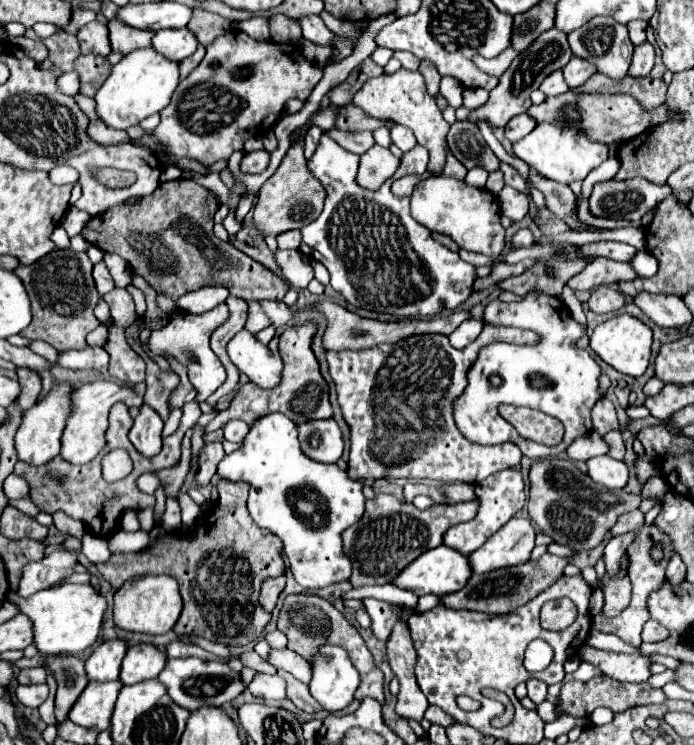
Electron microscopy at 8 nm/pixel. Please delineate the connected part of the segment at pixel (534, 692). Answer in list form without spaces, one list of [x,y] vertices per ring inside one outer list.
[[[530,678],[526,682],[528,686],[528,698],[534,702],[534,704],[540,704],[546,700],[546,692],[548,692],[548,684],[542,682],[542,680],[536,680],[536,678]]]

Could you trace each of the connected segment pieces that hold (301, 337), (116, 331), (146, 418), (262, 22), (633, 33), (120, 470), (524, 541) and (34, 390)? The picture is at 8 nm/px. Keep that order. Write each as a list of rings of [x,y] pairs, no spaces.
[[[304,324],[304,326],[290,326],[284,330],[280,336],[280,356],[284,360],[284,370],[282,370],[282,380],[274,388],[258,388],[256,384],[244,384],[232,398],[230,406],[222,412],[216,414],[216,418],[204,428],[204,432],[214,432],[222,428],[230,420],[244,420],[252,424],[256,418],[266,416],[270,412],[282,412],[286,414],[292,422],[308,422],[314,418],[330,418],[332,416],[332,406],[328,402],[328,386],[318,370],[318,360],[314,358],[314,352],[310,348],[314,336],[314,324]]]
[[[110,326],[110,338],[108,338],[104,348],[110,354],[108,372],[114,378],[128,380],[132,384],[144,380],[146,362],[134,350],[130,350],[130,344],[126,340],[126,332],[122,328]]]
[[[142,404],[128,438],[142,456],[152,458],[162,450],[162,428],[162,418],[148,404]]]
[[[254,16],[248,18],[244,22],[240,22],[240,30],[242,32],[250,32],[250,36],[254,40],[270,40],[270,28],[268,28],[268,16]]]
[[[632,20],[630,24],[626,24],[630,40],[634,46],[642,44],[646,40],[646,26],[648,26],[648,22],[644,22],[644,20]]]
[[[115,449],[108,453],[102,460],[102,476],[110,483],[114,483],[127,474],[130,474],[132,468],[126,467],[126,460],[131,460],[128,453],[122,449]]]
[[[528,518],[508,520],[482,548],[474,550],[468,560],[472,574],[484,574],[496,568],[518,566],[528,562],[530,552],[534,548],[534,526]]]
[[[18,368],[18,378],[22,380],[22,396],[18,398],[18,406],[22,412],[26,412],[26,408],[30,408],[34,400],[38,400],[42,392],[42,382],[36,372],[30,372],[26,368]]]

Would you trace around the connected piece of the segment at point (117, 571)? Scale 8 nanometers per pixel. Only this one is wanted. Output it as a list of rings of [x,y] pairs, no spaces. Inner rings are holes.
[[[220,480],[218,482],[218,502],[212,510],[206,510],[202,516],[206,518],[198,518],[194,524],[194,534],[174,534],[174,540],[162,542],[160,546],[156,546],[152,552],[148,554],[112,554],[112,558],[104,564],[96,564],[98,572],[102,574],[104,580],[108,580],[112,584],[112,588],[122,588],[130,578],[140,576],[140,574],[168,574],[172,578],[178,580],[180,584],[180,594],[184,600],[184,608],[182,614],[174,626],[174,632],[180,636],[184,632],[192,632],[198,634],[202,638],[214,640],[214,642],[224,642],[228,646],[246,646],[250,642],[254,642],[264,626],[270,622],[270,614],[262,610],[260,602],[258,602],[258,590],[260,590],[260,582],[268,576],[282,576],[286,566],[282,560],[282,542],[278,540],[278,536],[270,534],[268,530],[262,530],[254,524],[254,520],[250,518],[250,512],[246,508],[246,500],[248,500],[248,484],[246,482],[226,482]],[[194,590],[202,590],[198,596],[194,596]]]

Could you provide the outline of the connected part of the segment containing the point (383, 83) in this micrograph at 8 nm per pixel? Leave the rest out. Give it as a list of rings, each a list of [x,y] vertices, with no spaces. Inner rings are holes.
[[[400,68],[394,74],[382,74],[378,78],[370,78],[354,96],[352,104],[356,104],[358,108],[362,108],[366,114],[380,118],[384,122],[394,122],[394,124],[402,124],[406,128],[410,128],[418,140],[418,144],[426,146],[430,152],[430,162],[428,162],[428,172],[434,176],[442,174],[444,164],[446,164],[446,156],[450,152],[448,144],[446,144],[446,134],[450,124],[444,120],[442,110],[438,108],[434,96],[430,96],[426,92],[422,74],[416,70],[404,70]]]

